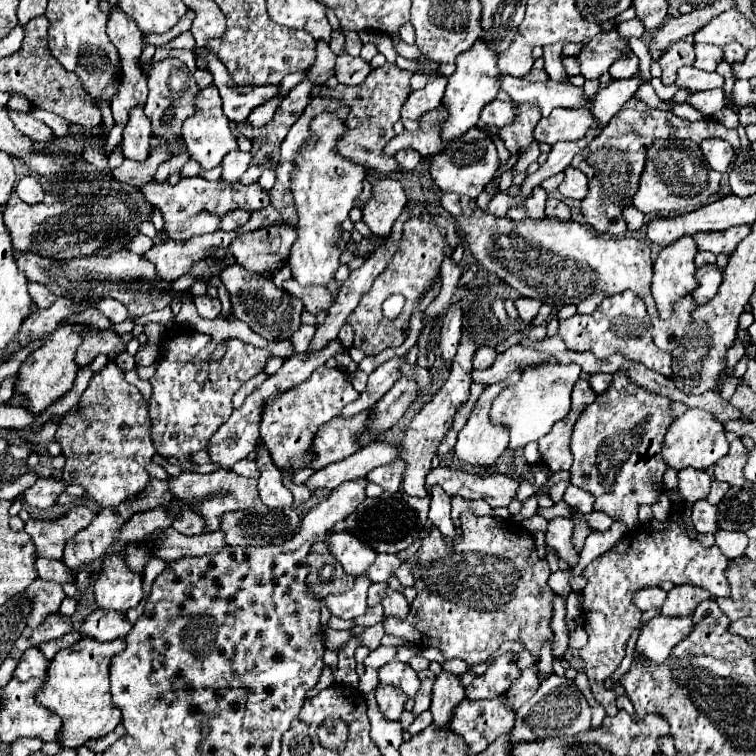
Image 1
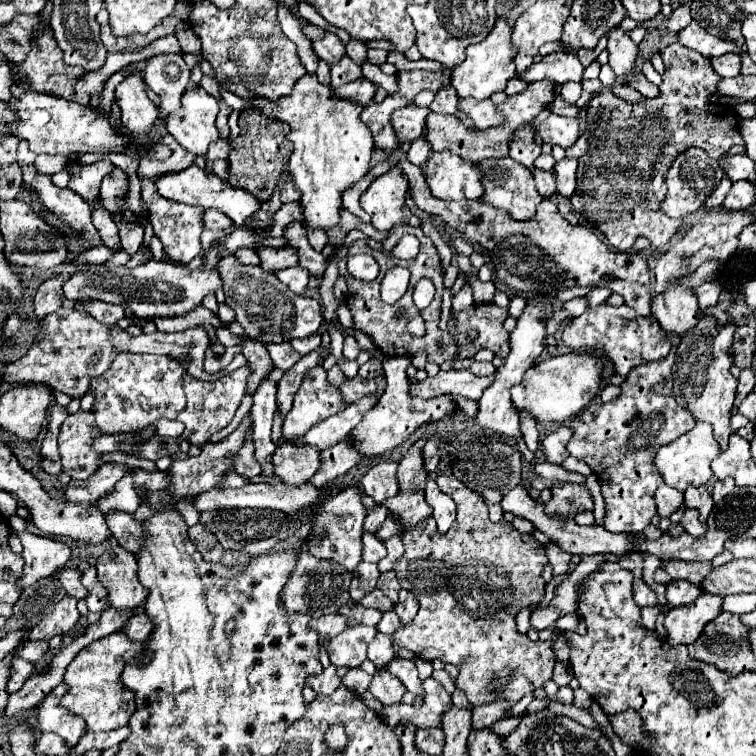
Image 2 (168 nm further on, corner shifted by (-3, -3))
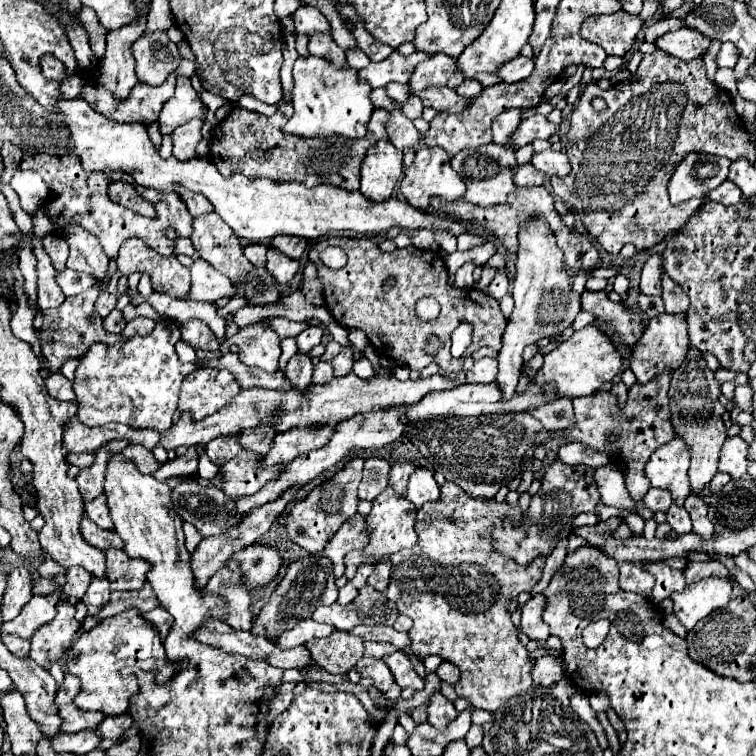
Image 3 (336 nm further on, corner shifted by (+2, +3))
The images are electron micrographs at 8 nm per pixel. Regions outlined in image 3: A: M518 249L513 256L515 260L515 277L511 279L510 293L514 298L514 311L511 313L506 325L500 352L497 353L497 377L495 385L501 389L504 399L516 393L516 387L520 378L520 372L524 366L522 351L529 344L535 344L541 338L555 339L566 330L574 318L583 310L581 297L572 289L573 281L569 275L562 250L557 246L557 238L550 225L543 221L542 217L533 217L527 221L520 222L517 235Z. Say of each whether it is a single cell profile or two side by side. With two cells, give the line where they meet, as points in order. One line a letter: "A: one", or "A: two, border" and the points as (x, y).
A: one

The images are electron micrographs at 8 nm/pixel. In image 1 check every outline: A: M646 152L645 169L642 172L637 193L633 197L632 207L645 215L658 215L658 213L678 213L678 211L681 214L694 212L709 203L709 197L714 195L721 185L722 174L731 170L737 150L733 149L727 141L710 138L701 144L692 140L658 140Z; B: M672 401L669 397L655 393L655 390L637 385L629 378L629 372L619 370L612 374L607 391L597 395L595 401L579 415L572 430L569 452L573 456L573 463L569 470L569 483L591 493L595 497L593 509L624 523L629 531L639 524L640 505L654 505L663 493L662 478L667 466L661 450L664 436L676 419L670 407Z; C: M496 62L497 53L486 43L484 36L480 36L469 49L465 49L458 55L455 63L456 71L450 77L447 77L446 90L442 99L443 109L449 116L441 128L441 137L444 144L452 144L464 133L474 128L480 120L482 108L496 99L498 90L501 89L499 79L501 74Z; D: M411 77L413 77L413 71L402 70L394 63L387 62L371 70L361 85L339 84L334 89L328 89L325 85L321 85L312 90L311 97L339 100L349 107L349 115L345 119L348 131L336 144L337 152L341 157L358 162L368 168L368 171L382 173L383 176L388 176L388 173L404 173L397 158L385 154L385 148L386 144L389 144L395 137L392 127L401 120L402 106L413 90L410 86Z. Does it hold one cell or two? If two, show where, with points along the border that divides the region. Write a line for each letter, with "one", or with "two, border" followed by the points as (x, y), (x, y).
A: two, border (700, 144), (701, 152), (709, 166), (722, 173)
B: one
C: one
D: one

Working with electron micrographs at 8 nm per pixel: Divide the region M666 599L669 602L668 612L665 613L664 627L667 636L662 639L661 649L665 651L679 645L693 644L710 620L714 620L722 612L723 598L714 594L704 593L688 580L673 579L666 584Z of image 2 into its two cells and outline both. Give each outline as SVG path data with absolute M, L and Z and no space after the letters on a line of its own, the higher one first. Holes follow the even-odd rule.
M673 579L672 582L666 584L666 599L669 602L669 608L692 604L702 592L702 587L684 579Z
M702 592L692 604L669 608L664 617L667 636L662 639L661 649L693 644L706 624L720 615L722 603L721 596Z

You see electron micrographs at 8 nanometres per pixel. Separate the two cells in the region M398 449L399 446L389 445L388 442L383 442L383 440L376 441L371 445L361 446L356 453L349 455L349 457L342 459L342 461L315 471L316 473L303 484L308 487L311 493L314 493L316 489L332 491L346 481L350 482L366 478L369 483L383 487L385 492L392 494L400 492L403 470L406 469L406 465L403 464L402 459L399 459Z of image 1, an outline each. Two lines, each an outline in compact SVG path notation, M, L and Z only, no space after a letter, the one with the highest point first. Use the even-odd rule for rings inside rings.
M383 440L367 446L361 446L356 453L315 471L306 483L303 483L311 493L316 489L332 491L346 481L363 480L366 474L380 465L387 465L399 458L399 446L389 445Z
M396 458L387 465L380 465L371 469L366 474L366 479L369 483L374 483L383 487L385 492L396 493L400 492L403 480L403 470L406 465L403 464L402 459Z

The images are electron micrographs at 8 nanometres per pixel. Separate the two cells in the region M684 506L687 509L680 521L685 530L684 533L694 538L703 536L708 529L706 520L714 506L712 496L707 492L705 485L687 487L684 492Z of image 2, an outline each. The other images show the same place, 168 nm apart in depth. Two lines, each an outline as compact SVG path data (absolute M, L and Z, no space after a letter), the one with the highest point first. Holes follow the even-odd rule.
M690 485L684 492L684 506L687 509L697 509L700 522L706 523L714 503L705 485Z
M686 509L680 524L685 530L684 533L690 534L690 536L694 536L694 538L703 536L706 529L708 529L706 523L700 522L697 509Z

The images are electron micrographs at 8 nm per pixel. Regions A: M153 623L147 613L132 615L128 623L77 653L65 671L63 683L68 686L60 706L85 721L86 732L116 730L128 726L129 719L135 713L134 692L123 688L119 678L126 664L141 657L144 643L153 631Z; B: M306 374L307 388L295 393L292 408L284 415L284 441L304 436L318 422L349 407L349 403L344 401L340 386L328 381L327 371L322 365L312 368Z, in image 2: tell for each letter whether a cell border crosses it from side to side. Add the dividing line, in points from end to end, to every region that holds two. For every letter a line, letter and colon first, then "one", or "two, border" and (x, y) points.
A: two, border (119, 631), (129, 639), (143, 643)
B: one

